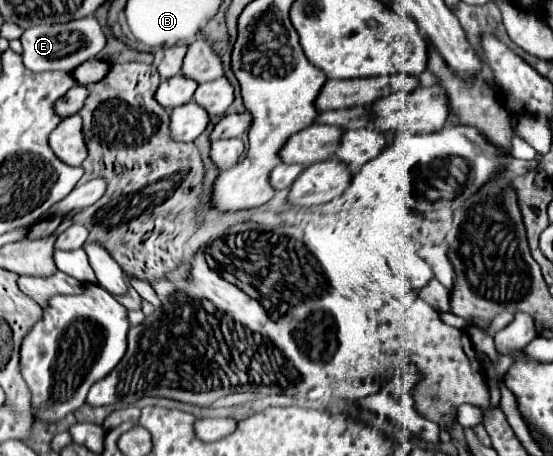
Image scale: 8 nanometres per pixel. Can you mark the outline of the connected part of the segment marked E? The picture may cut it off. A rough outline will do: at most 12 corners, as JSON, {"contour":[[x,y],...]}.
{"contour":[[95,17],[21,35],[31,71],[73,71],[105,47]]}

